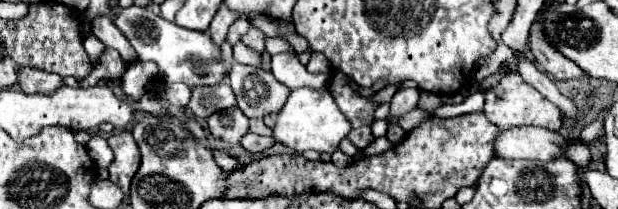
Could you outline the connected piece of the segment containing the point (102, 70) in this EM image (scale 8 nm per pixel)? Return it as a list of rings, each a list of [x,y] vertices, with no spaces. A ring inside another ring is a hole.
[[[105,48],[105,52],[103,52],[101,58],[99,58],[99,62],[92,67],[88,80],[82,80],[80,86],[82,88],[93,87],[102,79],[119,82],[121,76],[125,74],[125,70],[127,70],[127,64],[121,60],[121,56],[119,56],[115,50]]]

